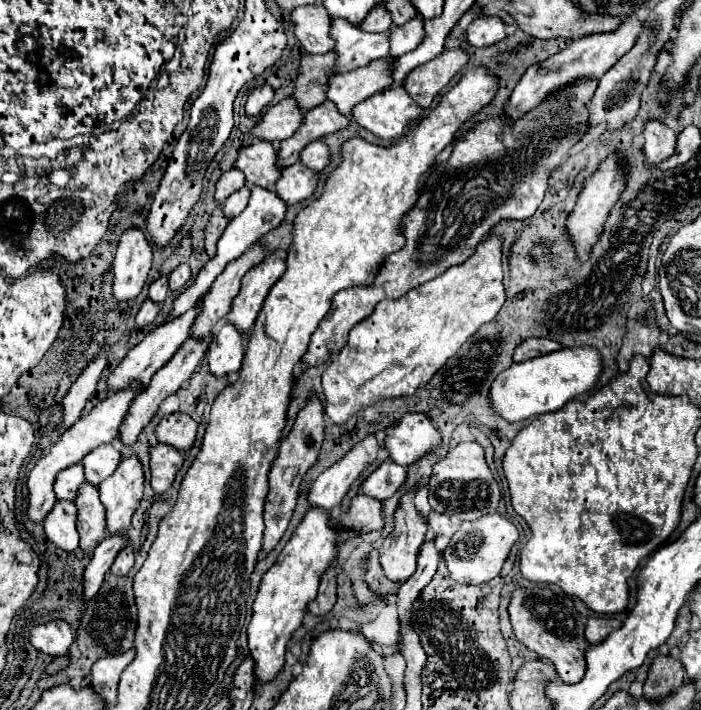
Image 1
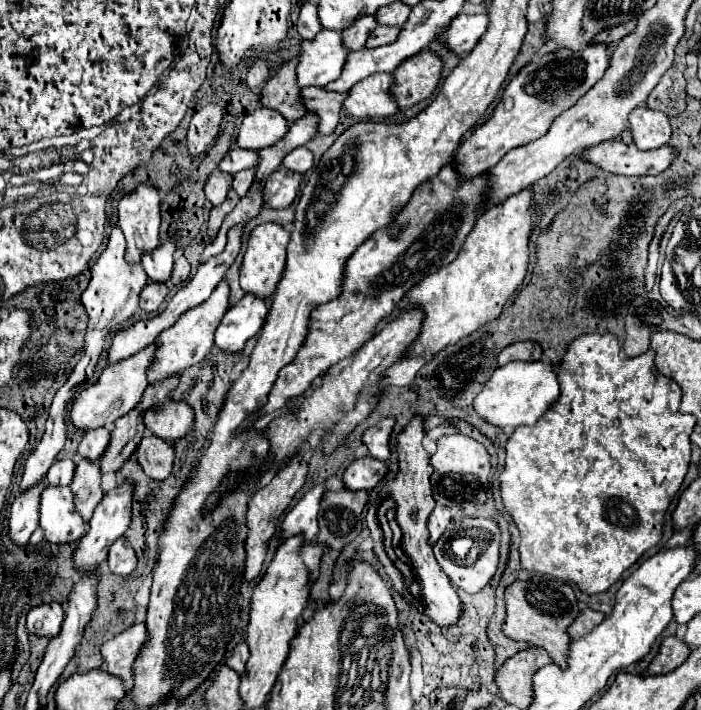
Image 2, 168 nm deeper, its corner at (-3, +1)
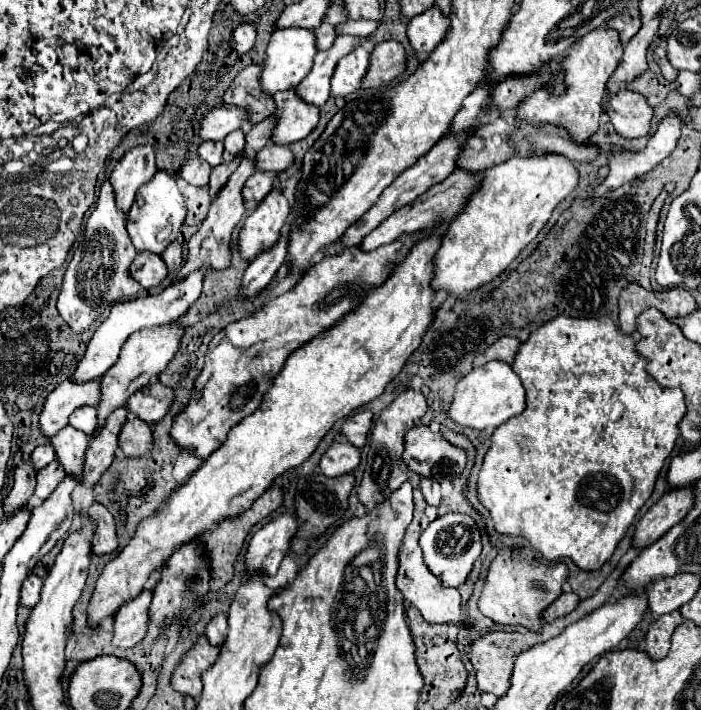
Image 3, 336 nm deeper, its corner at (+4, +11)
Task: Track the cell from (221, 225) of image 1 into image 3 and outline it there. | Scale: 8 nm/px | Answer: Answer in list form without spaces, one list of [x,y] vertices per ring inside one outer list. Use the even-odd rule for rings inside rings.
[[[235,159],[233,163],[221,163],[211,171],[211,181],[209,181],[209,195],[211,199],[217,197],[217,193],[221,191],[221,185],[225,185],[225,181],[229,181],[229,177],[233,175],[233,171],[237,169],[239,159]]]

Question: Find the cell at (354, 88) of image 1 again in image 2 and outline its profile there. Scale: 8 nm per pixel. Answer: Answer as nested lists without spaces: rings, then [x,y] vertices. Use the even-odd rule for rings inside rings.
[[[304,87],[300,99],[306,111],[318,117],[318,135],[330,135],[338,125],[344,95],[328,95],[322,87]]]

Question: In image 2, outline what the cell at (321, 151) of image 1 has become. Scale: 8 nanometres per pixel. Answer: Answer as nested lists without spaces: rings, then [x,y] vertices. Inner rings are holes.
[[[296,147],[284,157],[282,165],[294,173],[304,175],[312,167],[312,153],[306,147]]]

